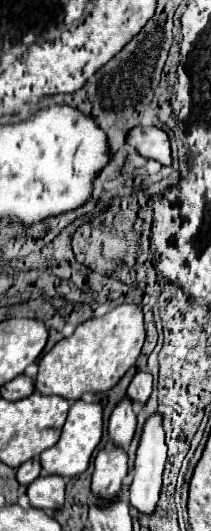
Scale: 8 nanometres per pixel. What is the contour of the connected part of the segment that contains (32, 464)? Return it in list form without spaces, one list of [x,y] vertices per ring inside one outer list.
[[[39,459],[25,461],[25,463],[17,469],[17,481],[19,481],[21,485],[29,485],[29,483],[35,481],[39,475],[41,475],[41,463],[39,463]]]

